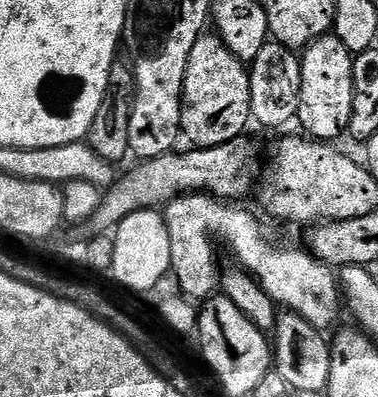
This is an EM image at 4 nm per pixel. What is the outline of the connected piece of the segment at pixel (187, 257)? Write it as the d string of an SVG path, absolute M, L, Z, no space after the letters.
M205 193L181 195L166 204L164 214L168 241L172 245L170 269L172 279L182 290L179 292L191 301L206 301L215 294L220 266L214 256L214 239L219 239L279 308L304 317L304 321L319 329L332 326L338 319L338 307L340 311L340 283L335 272L309 250L289 251L286 247L273 247L266 240L261 225L238 207L241 206Z

